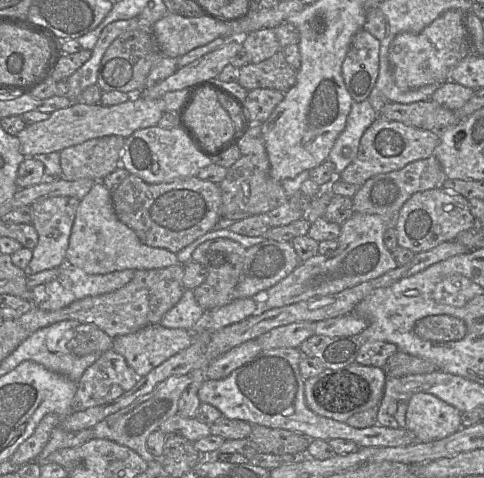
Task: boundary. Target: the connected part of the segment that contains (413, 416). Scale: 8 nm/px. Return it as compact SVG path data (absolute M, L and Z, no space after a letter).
M416 393L407 403L406 428L420 443L443 439L462 428L462 412L432 394Z

